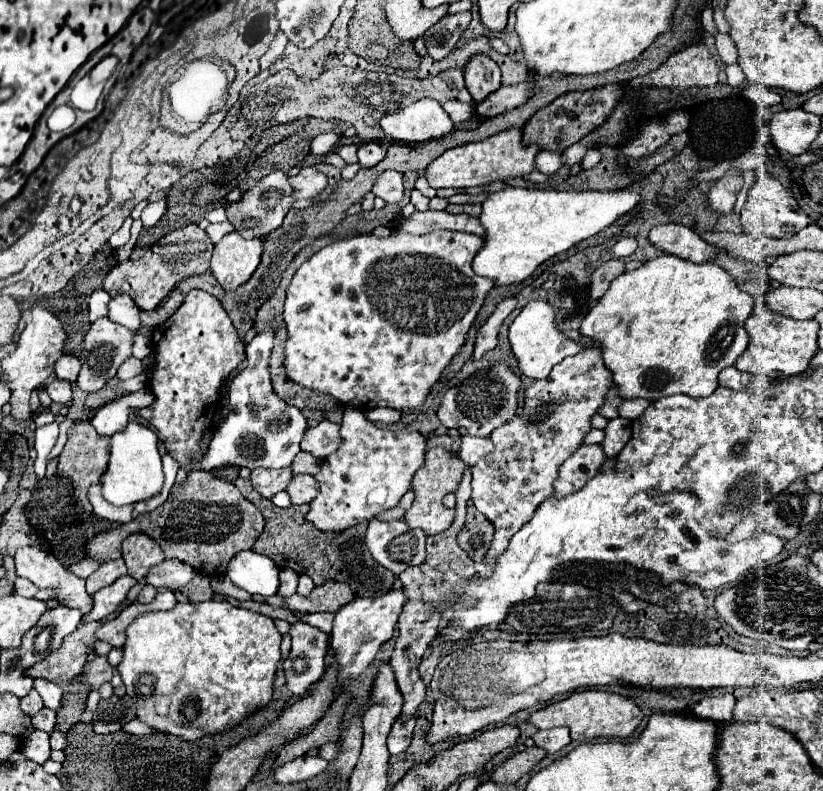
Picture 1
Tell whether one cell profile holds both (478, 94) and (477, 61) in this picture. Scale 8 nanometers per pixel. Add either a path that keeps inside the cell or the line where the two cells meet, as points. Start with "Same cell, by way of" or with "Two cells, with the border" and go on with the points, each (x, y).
Same cell, by way of (472, 78)

